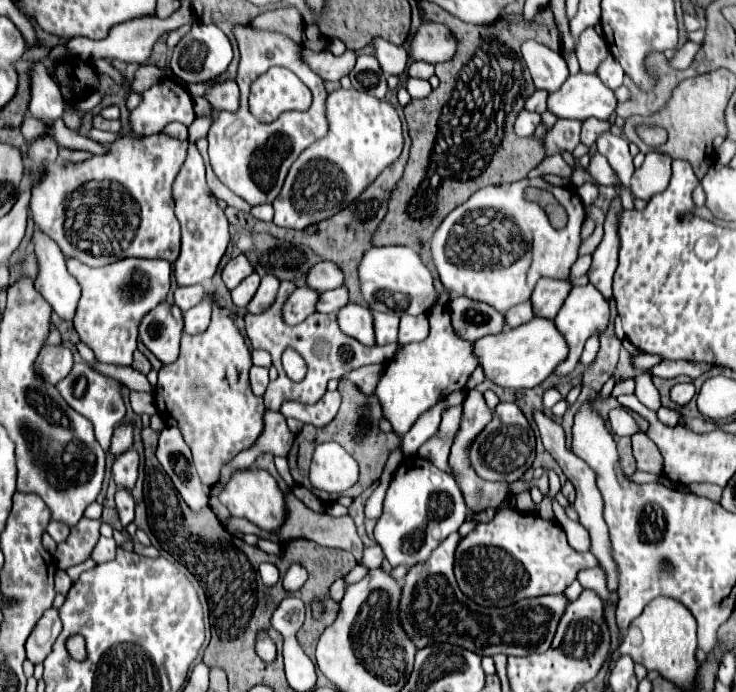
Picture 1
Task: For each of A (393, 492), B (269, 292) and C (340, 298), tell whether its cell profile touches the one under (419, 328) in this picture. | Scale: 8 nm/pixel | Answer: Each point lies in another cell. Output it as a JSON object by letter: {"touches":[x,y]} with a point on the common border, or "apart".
{"A":"apart","B":"apart","C":"apart"}

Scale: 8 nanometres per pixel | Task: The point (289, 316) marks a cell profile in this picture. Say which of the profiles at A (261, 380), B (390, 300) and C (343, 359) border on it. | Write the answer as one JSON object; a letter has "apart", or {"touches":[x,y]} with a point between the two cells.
{"A":"apart","B":"apart","C":{"touches":[283,319]}}

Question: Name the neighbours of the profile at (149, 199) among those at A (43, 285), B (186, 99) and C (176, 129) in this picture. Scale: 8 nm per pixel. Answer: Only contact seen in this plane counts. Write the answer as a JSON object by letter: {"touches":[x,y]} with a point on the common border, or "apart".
{"A":{"touches":[53,240]},"B":{"touches":[150,134]},"C":{"touches":[174,136]}}

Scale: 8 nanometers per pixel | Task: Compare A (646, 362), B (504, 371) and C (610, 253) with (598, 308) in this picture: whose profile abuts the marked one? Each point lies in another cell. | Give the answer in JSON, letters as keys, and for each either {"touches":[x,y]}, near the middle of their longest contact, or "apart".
{"A":"apart","B":{"touches":[565,342]},"C":{"touches":[599,291]}}

